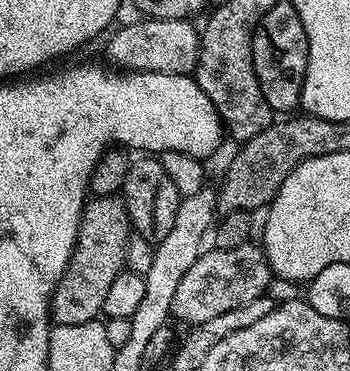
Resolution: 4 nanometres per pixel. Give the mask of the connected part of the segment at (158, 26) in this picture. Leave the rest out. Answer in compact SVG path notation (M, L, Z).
M141 17L138 20L138 23L129 23L126 27L119 28L110 37L110 64L126 72L154 71L164 75L189 75L196 72L197 59L201 56L201 37L198 28L193 28L189 19Z

